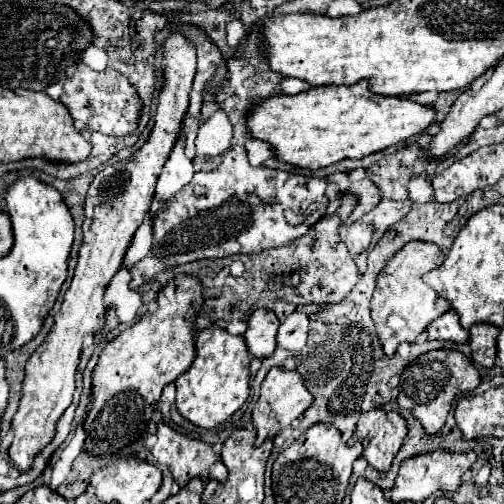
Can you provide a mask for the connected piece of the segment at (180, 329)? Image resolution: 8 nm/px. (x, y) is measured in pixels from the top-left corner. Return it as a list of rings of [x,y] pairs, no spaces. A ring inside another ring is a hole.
[[[178,276],[158,294],[158,310],[144,314],[102,350],[92,372],[92,402],[84,418],[84,452],[90,456],[120,456],[126,446],[146,436],[150,416],[166,384],[184,374],[194,360],[192,324],[202,304],[200,282]]]

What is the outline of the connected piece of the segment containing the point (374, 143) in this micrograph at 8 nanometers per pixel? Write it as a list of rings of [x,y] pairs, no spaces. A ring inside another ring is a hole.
[[[362,80],[354,86],[320,86],[294,96],[278,94],[268,100],[262,100],[248,116],[248,130],[254,138],[270,142],[276,150],[278,160],[294,166],[318,170],[346,158],[364,158],[368,154],[374,154],[398,142],[404,142],[412,136],[418,136],[434,122],[434,118],[436,118],[436,110],[432,106],[422,106],[406,96],[376,94],[370,90],[368,80]]]

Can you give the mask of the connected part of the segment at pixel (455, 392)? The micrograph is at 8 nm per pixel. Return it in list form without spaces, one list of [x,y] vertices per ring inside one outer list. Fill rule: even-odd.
[[[432,350],[422,356],[418,356],[414,362],[406,366],[406,370],[400,374],[400,394],[398,394],[398,406],[412,412],[416,416],[426,434],[434,436],[446,422],[446,416],[452,408],[452,404],[472,392],[480,384],[480,374],[474,368],[474,364],[458,350]],[[450,370],[452,370],[452,382],[450,382]]]

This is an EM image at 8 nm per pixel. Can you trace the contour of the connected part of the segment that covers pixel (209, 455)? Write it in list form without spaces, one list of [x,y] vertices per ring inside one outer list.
[[[162,422],[158,424],[156,436],[158,436],[158,442],[156,442],[156,446],[152,448],[152,456],[154,456],[154,460],[156,460],[158,464],[164,464],[164,466],[172,472],[172,476],[174,476],[174,480],[178,482],[180,488],[184,488],[192,478],[216,480],[216,482],[224,482],[224,480],[228,478],[228,468],[224,466],[224,462],[222,462],[220,456],[212,450],[210,444],[200,442],[200,440],[192,440],[192,438],[188,438],[188,436],[176,432],[176,430],[172,430],[170,426],[166,426],[166,424],[162,424]]]

